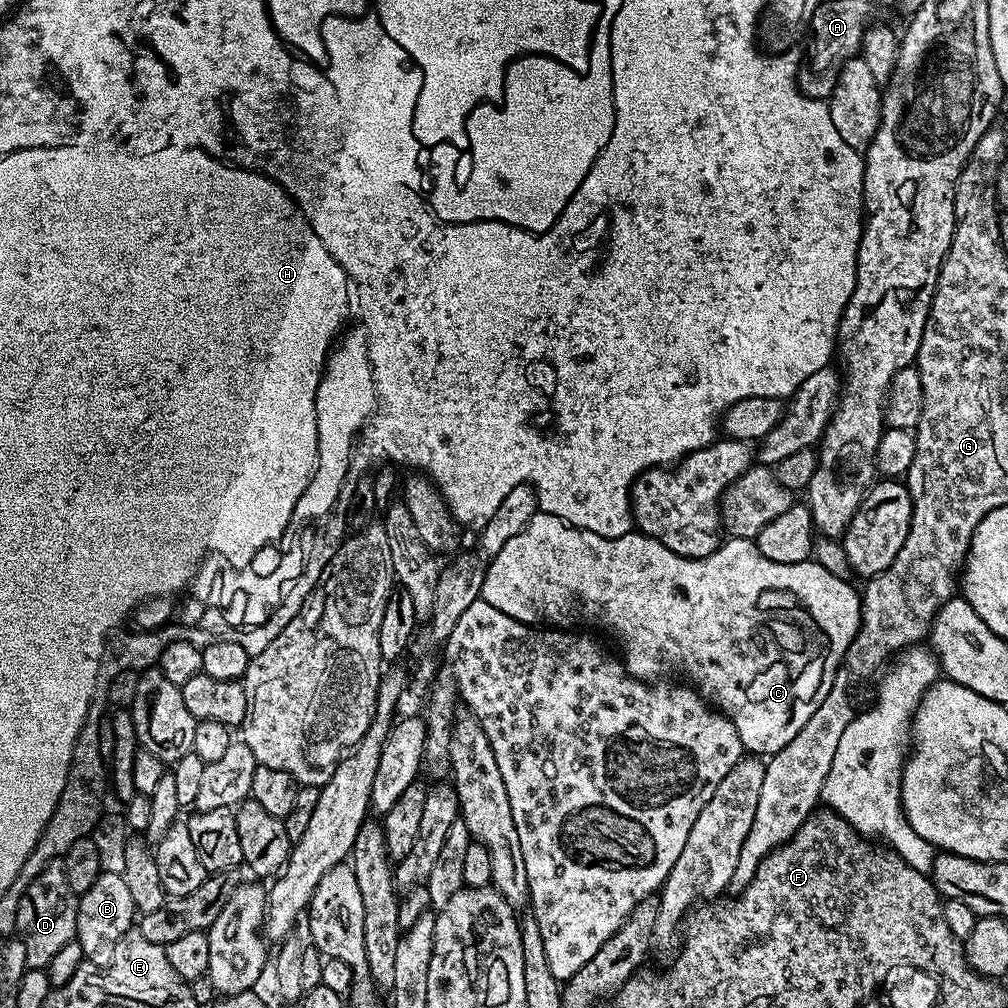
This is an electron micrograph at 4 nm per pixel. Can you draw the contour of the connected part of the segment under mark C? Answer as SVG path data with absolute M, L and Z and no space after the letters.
M540 512L487 563L480 595L486 602L490 602L490 606L494 606L494 610L502 610L502 614L533 626L543 625L544 616L568 616L571 612L576 616L608 616L610 623L606 628L620 639L620 648L624 651L622 663L628 669L629 676L641 682L659 681L663 677L660 675L664 672L664 664L672 672L681 672L688 679L685 681L690 682L701 698L723 712L730 722L734 722L745 753L756 758L771 758L778 750L782 750L782 746L792 741L794 734L798 734L798 730L802 730L806 722L810 722L814 710L818 710L818 706L822 706L823 700L826 699L826 694L830 694L830 686L834 686L836 681L836 671L839 670L846 650L852 645L860 629L862 596L857 589L855 592L851 588L853 585L849 581L834 578L830 570L826 570L811 558L793 564L770 562L770 558L763 556L755 542L750 540L725 539L720 547L706 558L691 560L674 554L674 550L662 546L662 542L636 530L611 540L599 532L574 528L556 516Z

